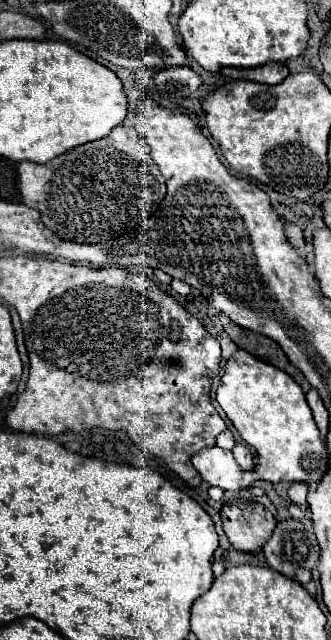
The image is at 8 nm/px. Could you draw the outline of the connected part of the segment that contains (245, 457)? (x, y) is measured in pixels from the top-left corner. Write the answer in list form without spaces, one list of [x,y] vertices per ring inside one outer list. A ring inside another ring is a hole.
[[[236,444],[232,448],[232,452],[234,452],[234,458],[236,458],[240,468],[254,470],[254,458],[252,458],[252,452],[250,452],[250,448],[246,444]]]

